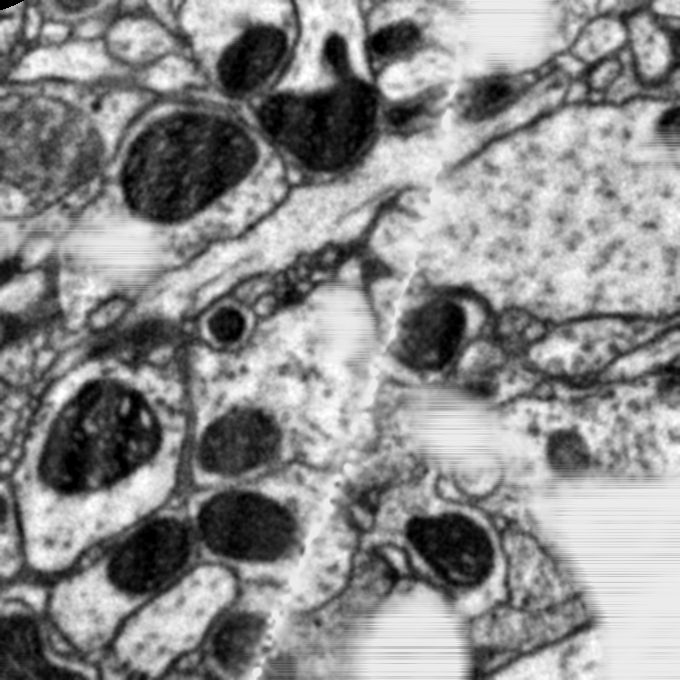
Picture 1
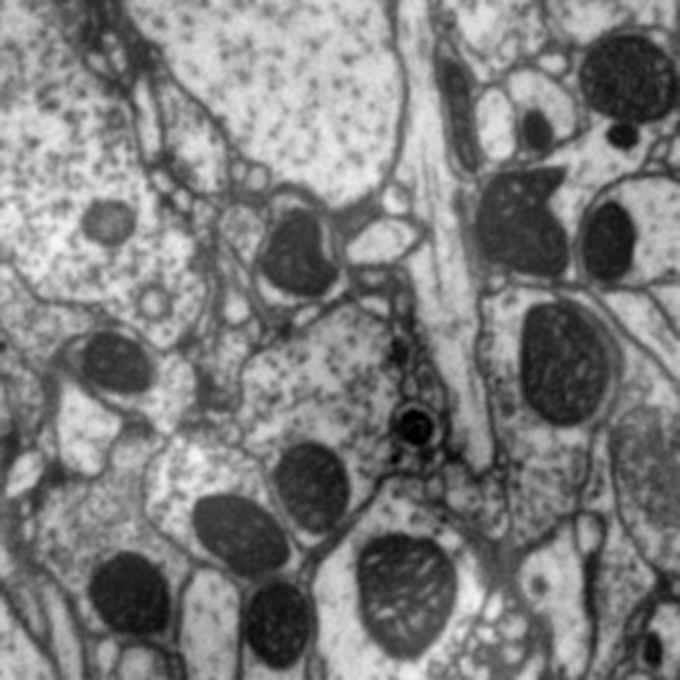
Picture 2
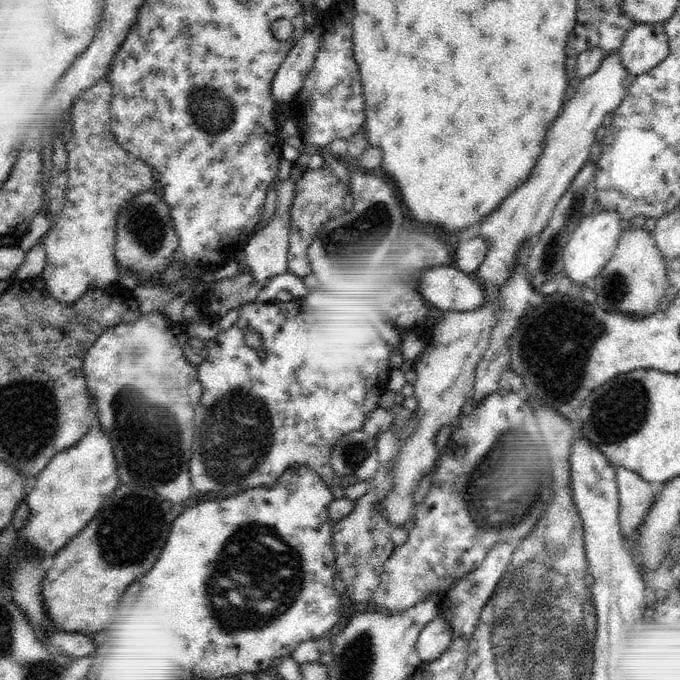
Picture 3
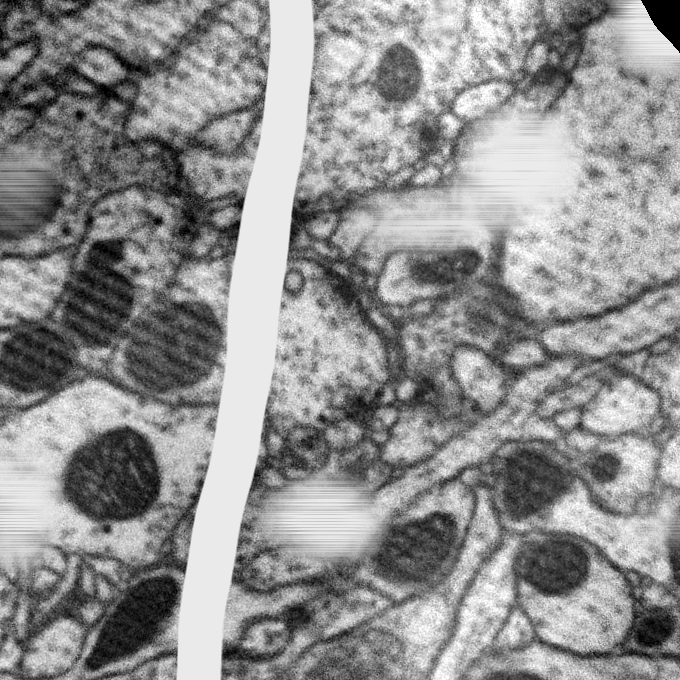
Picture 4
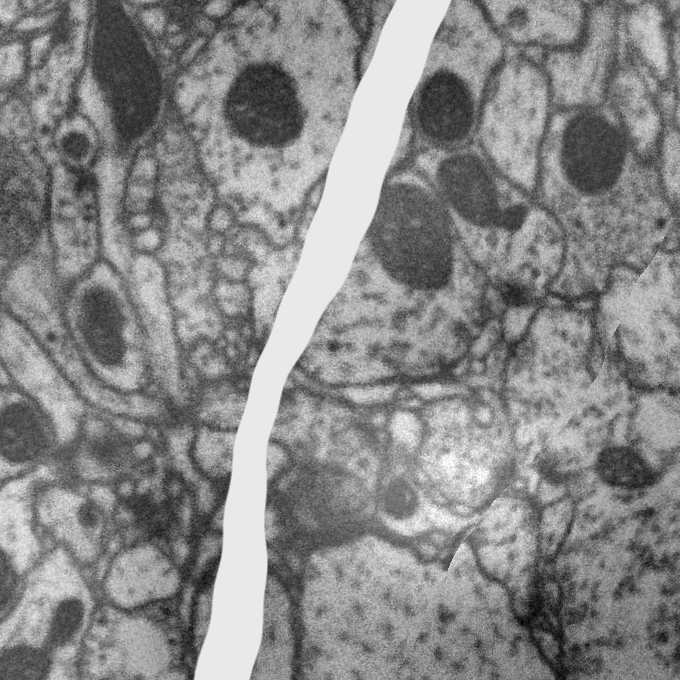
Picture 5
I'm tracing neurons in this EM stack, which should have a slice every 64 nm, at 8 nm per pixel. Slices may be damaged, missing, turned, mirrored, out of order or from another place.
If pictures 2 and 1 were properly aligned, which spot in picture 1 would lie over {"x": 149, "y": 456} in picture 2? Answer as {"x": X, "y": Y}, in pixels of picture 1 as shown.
{"x": 361, "y": 574}

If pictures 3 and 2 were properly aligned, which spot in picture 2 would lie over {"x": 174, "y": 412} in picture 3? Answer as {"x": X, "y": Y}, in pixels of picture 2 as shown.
{"x": 245, "y": 494}

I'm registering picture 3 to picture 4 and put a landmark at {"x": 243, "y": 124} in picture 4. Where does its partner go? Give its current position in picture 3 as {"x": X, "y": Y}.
{"x": 150, "y": 214}

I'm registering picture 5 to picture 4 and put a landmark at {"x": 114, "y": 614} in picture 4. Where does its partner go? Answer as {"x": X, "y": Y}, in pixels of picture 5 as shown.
{"x": 141, "y": 43}

